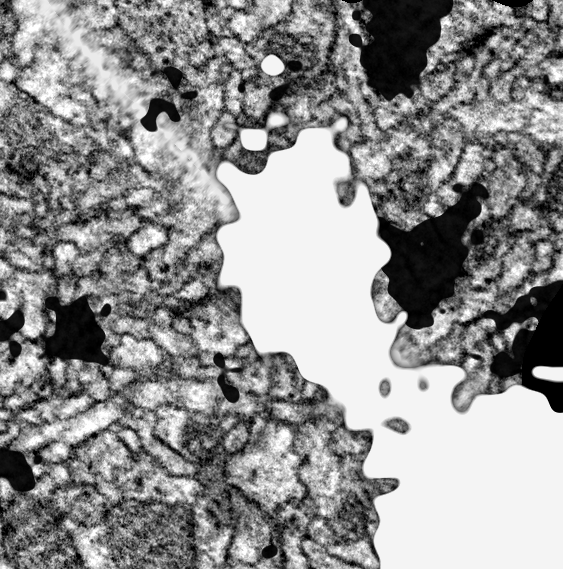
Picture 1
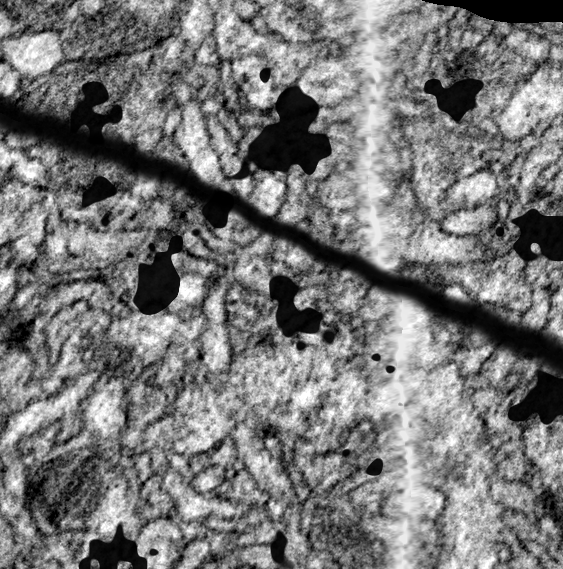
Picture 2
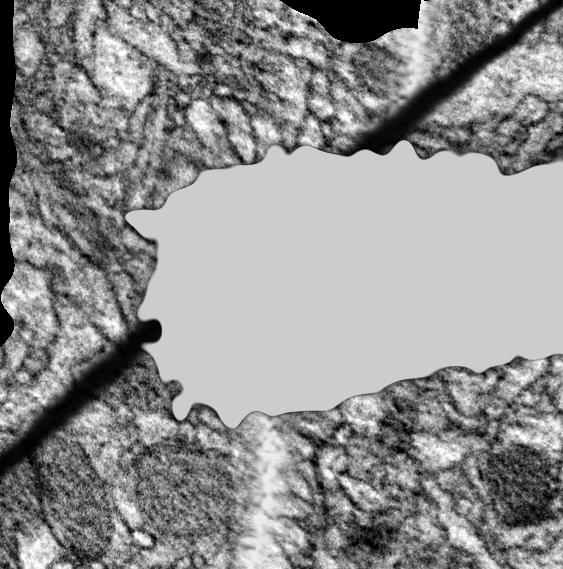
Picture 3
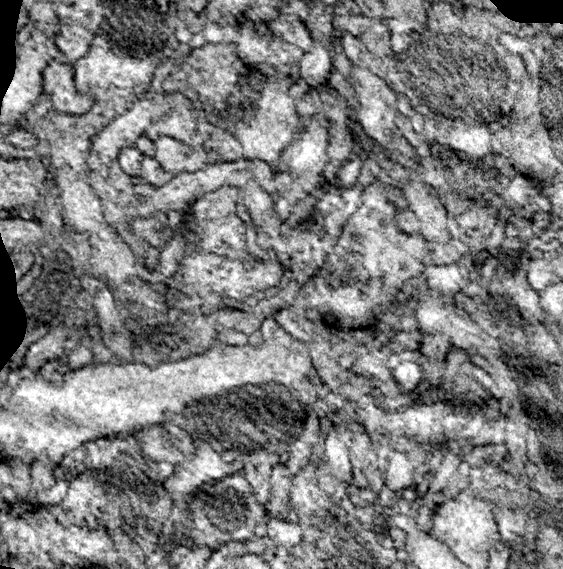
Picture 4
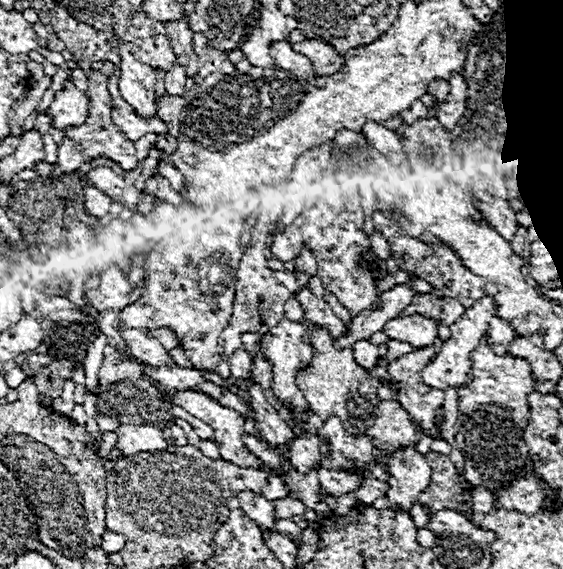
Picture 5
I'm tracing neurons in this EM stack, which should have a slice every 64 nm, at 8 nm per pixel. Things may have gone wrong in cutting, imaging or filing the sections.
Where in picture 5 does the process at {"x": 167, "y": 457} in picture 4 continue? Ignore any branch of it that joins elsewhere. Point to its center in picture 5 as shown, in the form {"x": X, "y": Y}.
{"x": 326, "y": 59}

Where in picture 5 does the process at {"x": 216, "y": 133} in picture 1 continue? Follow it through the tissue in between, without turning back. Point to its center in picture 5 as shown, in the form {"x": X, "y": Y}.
{"x": 176, "y": 77}

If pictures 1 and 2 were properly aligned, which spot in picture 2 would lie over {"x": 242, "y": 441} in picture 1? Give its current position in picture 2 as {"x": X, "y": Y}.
{"x": 190, "y": 250}

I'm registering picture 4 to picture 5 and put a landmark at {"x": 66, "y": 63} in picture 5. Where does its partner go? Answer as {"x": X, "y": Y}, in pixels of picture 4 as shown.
{"x": 393, "y": 515}

